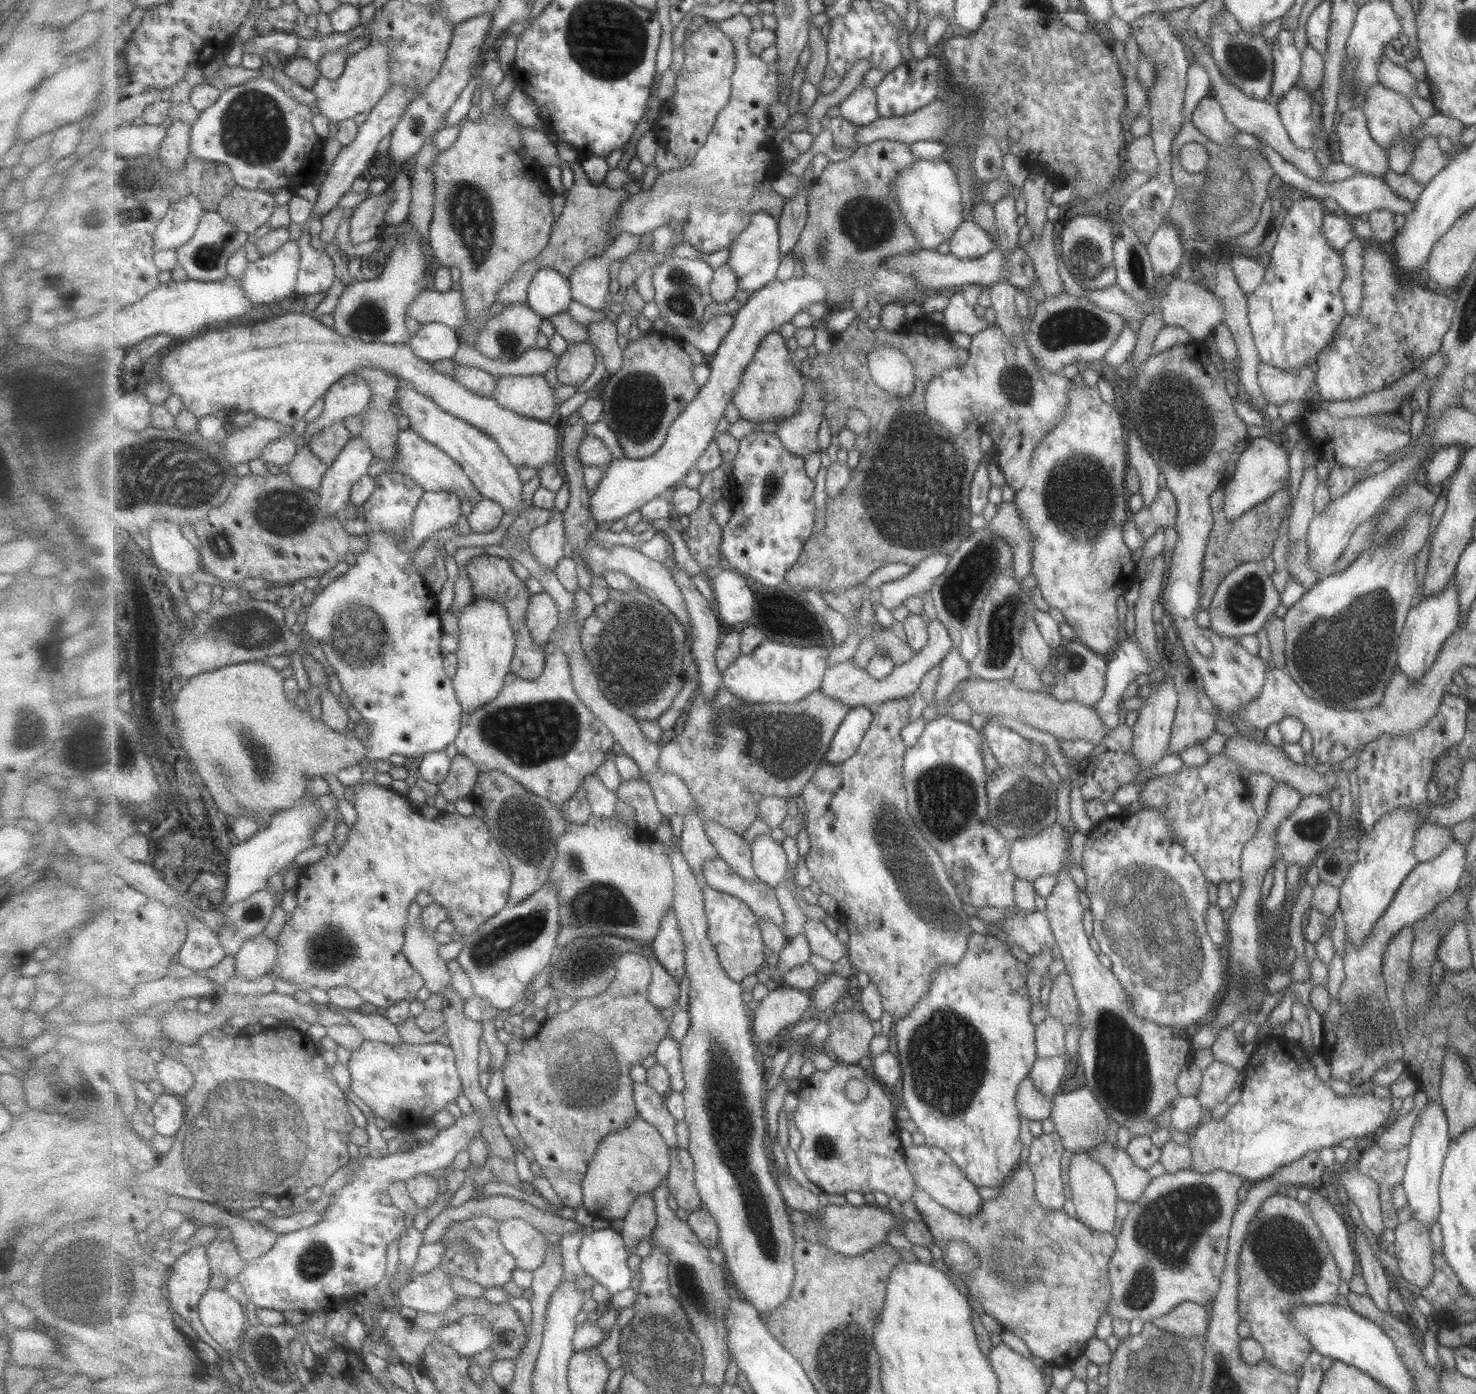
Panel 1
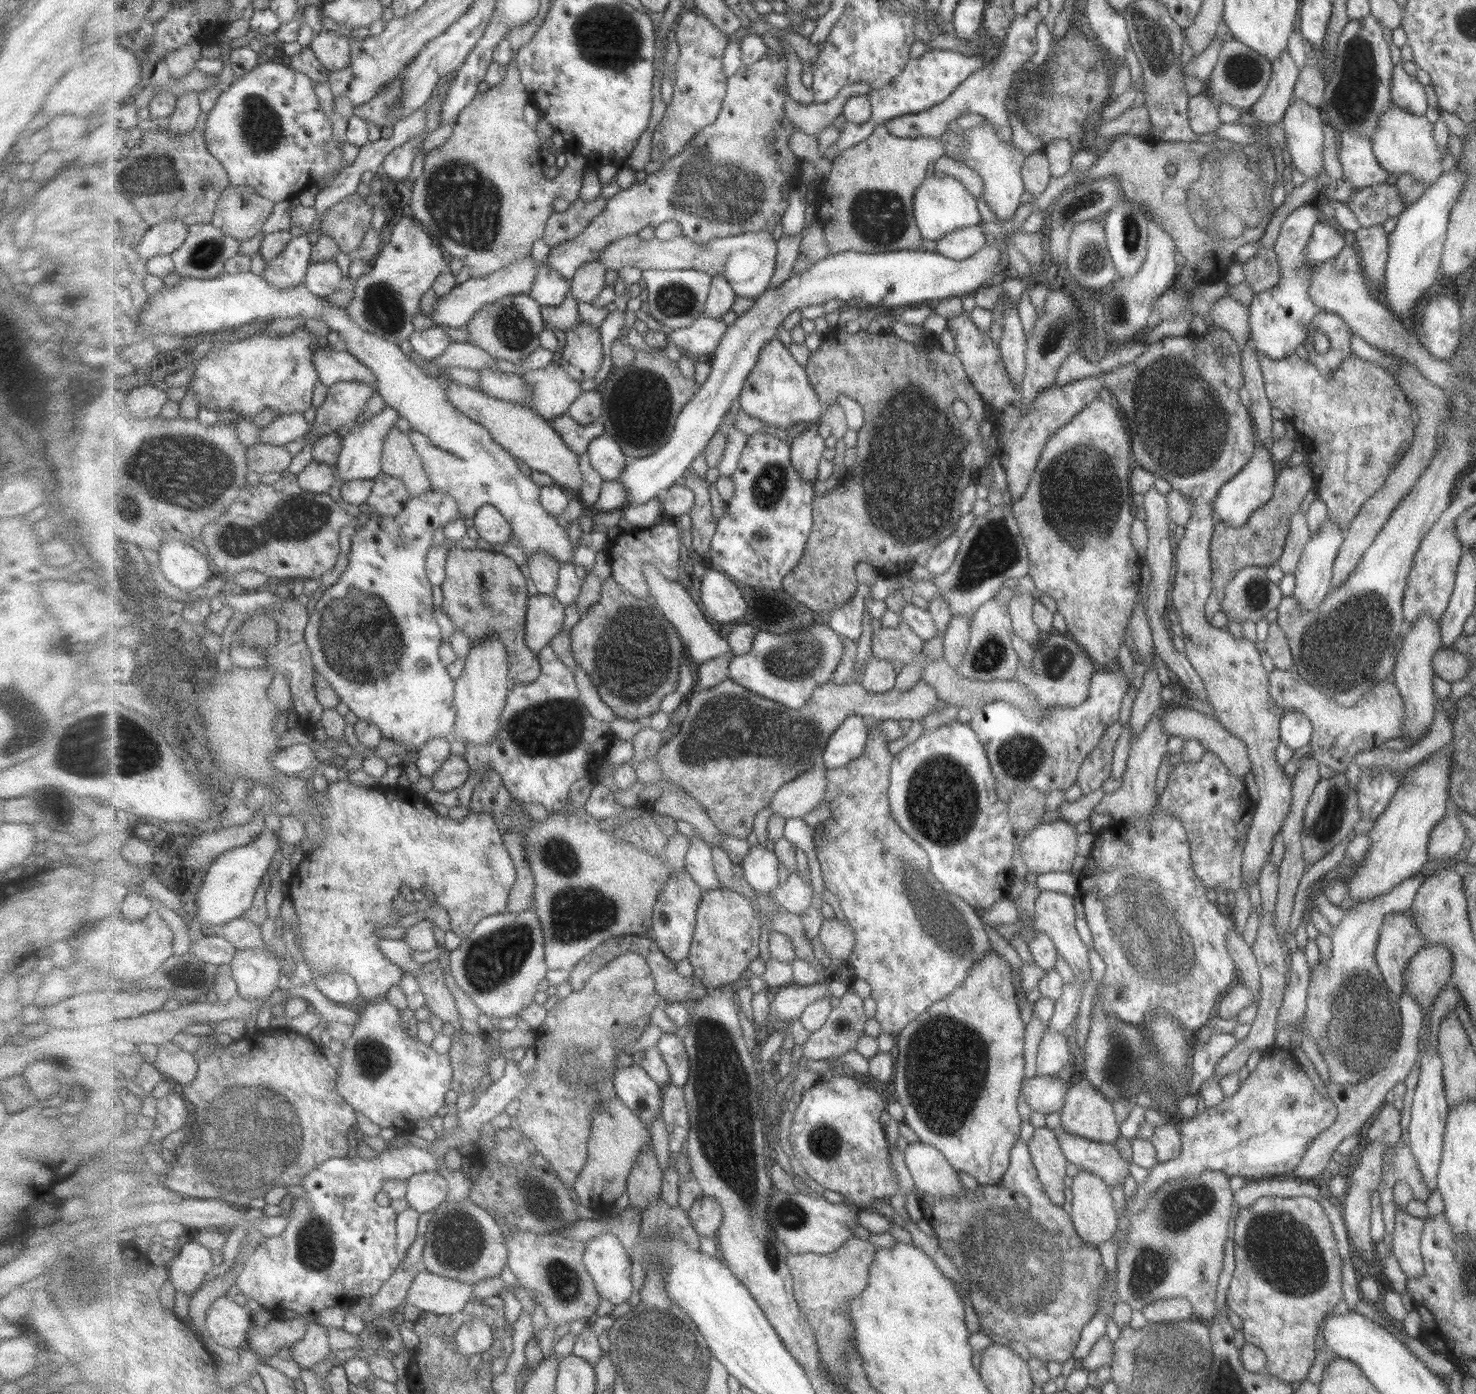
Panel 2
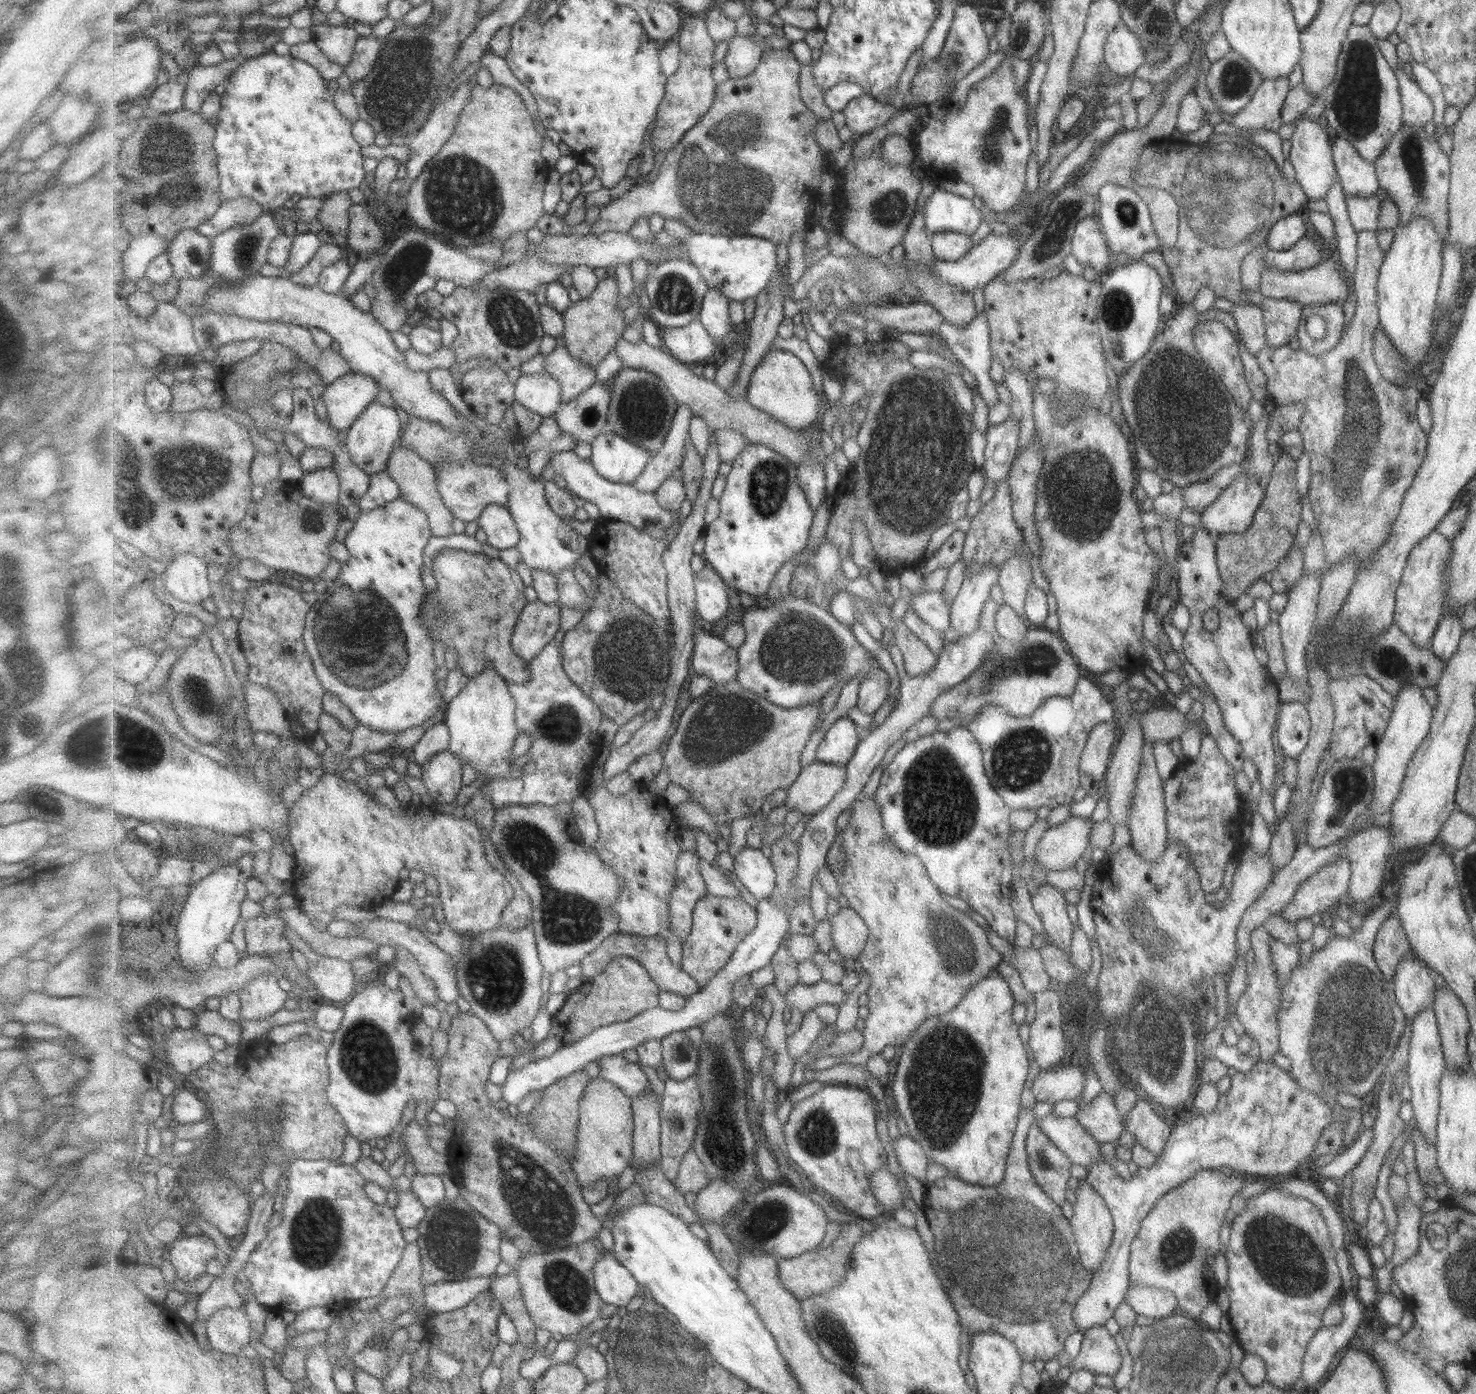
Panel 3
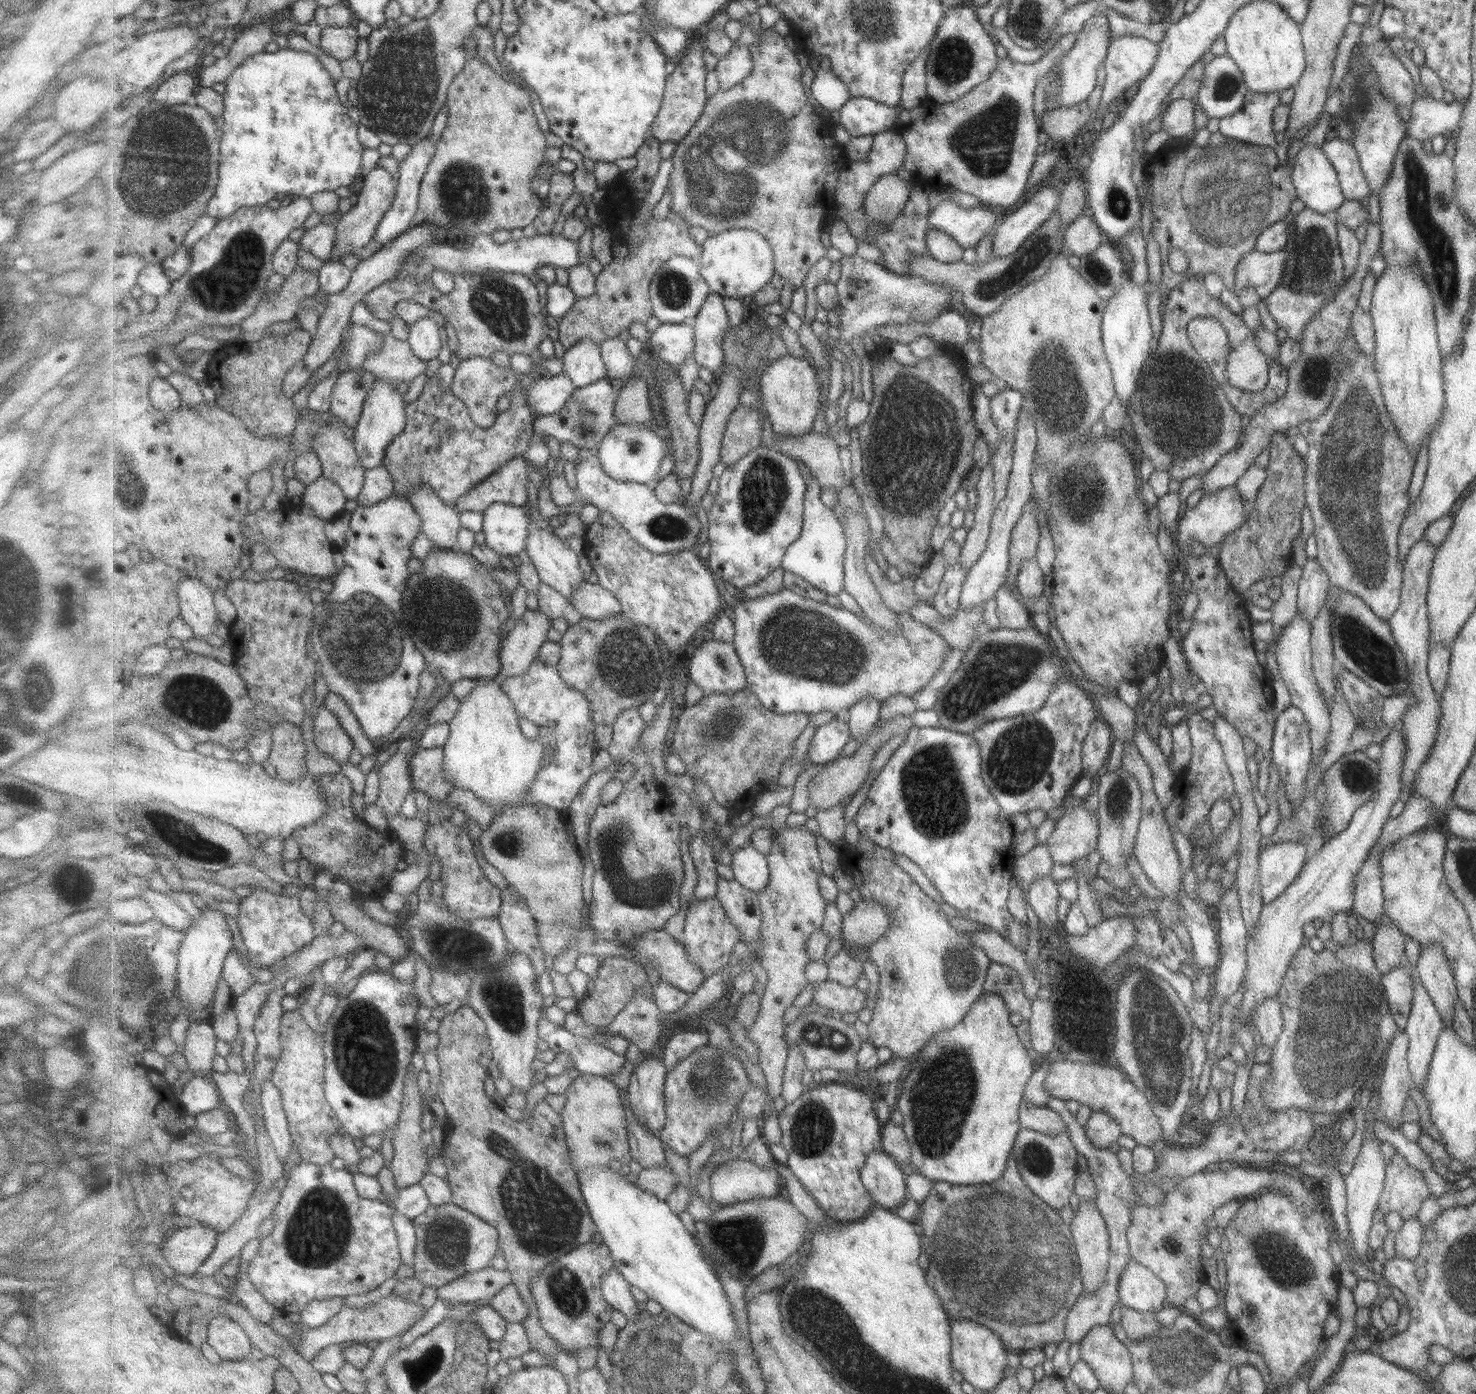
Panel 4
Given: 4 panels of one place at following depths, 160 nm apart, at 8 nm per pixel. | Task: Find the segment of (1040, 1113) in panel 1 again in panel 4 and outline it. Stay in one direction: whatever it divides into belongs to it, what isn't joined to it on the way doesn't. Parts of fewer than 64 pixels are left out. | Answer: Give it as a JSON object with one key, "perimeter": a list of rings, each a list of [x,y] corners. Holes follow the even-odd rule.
{"perimeter":[[[1055,1061],[1048,1064],[1043,1082],[1043,1090],[1051,1098],[1074,1100],[1079,1105],[1087,1105],[1093,1111],[1103,1111],[1111,1115],[1125,1134],[1139,1146],[1149,1147],[1160,1139],[1162,1132],[1146,1096],[1124,1075],[1116,1065],[1095,1064],[1080,1061]]]}

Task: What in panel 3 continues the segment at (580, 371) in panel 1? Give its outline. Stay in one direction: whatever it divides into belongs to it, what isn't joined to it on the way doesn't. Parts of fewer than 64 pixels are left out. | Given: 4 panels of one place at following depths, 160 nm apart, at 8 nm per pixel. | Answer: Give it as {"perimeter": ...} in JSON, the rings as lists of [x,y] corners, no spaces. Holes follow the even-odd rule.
{"perimeter":[[[611,276],[600,282],[591,297],[581,298],[563,313],[564,333],[562,336],[571,356],[595,369],[605,360],[606,356],[609,356],[609,353],[623,338],[623,330],[627,328],[626,310],[619,308],[622,300],[617,279],[615,276]]]}

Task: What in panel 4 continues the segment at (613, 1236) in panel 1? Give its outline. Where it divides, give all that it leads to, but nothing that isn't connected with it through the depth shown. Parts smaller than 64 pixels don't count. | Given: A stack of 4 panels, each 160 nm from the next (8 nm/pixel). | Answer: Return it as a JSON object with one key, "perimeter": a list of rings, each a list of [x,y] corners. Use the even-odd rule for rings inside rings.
{"perimeter":[[[612,1269],[601,1284],[605,1300],[608,1300],[614,1309],[621,1311],[628,1323],[634,1321],[641,1312],[635,1296],[631,1294],[631,1286],[616,1269]]]}

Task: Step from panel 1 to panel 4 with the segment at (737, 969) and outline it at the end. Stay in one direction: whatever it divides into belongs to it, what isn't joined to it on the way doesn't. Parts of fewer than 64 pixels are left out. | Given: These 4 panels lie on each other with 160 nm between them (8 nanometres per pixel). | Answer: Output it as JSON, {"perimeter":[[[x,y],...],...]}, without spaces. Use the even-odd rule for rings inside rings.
{"perimeter":[[[717,897],[691,902],[685,918],[681,943],[685,945],[689,960],[697,968],[701,968],[706,978],[719,972],[731,962],[733,948],[740,942],[742,942],[741,929],[730,919]]]}

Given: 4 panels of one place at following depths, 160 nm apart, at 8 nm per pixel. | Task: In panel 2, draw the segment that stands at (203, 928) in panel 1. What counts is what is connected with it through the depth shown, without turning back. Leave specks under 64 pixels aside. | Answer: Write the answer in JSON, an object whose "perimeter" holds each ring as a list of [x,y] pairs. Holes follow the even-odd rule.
{"perimeter":[[[196,936],[192,938],[190,950],[201,962],[220,967],[230,964],[237,948],[219,936]]]}

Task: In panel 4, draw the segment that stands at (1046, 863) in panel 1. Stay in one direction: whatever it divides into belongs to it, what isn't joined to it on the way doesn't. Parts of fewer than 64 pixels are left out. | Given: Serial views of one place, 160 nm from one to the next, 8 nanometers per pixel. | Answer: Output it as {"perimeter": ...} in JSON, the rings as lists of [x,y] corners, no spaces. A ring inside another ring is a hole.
{"perimeter":[[[1083,806],[1065,809],[1044,844],[1052,863],[1071,865],[1083,860],[1096,845],[1098,820]]]}

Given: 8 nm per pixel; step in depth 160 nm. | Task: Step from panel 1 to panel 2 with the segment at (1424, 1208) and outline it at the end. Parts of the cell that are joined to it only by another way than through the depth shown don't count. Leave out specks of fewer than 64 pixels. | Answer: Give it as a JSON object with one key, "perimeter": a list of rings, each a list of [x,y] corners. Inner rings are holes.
{"perimeter":[[[1428,1037],[1425,1045],[1426,1049],[1423,1052],[1419,1065],[1419,1075],[1412,1097],[1410,1120],[1406,1132],[1409,1138],[1408,1147],[1413,1162],[1430,1193],[1436,1188],[1436,1174],[1442,1151],[1443,1129],[1445,1128],[1445,1119],[1449,1108],[1445,1100],[1444,1084],[1442,1083],[1440,1073],[1442,1069],[1441,1061],[1439,1060],[1438,1053],[1431,1050],[1429,1042]]]}

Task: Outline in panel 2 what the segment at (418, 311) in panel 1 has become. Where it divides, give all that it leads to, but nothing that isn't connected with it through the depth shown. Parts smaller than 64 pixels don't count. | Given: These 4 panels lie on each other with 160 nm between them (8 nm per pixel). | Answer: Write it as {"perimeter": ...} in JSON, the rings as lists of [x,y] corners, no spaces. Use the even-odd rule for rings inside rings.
{"perimeter":[[[533,256],[527,257],[493,273],[493,275],[475,279],[470,278],[462,284],[459,284],[447,296],[438,297],[430,316],[437,326],[449,327],[451,329],[461,329],[466,327],[467,324],[476,316],[481,308],[487,307],[499,300],[510,295],[525,295],[533,288],[537,278],[537,261]]]}

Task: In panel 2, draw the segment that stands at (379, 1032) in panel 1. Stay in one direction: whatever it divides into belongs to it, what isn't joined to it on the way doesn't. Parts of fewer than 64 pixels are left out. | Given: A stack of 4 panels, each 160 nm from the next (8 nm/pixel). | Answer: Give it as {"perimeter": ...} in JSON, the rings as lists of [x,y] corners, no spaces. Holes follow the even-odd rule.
{"perimeter":[[[311,983],[308,986],[290,987],[289,992],[294,997],[305,999],[311,1004],[311,1009],[319,1012],[327,1024],[331,1022],[342,1022],[343,1024],[355,1025],[360,1019],[359,1013],[347,1010],[345,1005],[337,1004],[327,998],[318,987]]]}

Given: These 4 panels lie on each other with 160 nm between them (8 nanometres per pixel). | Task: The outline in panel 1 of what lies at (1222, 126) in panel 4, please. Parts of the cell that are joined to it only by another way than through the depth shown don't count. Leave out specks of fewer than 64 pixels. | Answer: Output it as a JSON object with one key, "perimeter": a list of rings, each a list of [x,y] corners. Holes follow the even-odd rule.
{"perimeter":[[[1280,29],[1270,41],[1273,76],[1270,82],[1270,91],[1265,100],[1276,104],[1281,95],[1297,83],[1300,73],[1300,55],[1293,45],[1292,33]]]}

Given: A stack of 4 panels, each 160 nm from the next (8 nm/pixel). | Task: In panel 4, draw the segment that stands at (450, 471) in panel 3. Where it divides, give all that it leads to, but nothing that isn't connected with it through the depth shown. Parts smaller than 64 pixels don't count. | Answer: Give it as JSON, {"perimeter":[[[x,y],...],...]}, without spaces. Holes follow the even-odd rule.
{"perimeter":[[[521,456],[510,460],[499,471],[466,492],[455,504],[462,512],[484,512],[495,503],[517,505],[527,504],[527,460]]]}

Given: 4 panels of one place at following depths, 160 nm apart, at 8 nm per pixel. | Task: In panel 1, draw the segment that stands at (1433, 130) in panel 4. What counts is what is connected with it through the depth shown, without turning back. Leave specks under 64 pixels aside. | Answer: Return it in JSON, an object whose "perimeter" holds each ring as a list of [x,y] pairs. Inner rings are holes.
{"perimeter":[[[1381,55],[1376,60],[1375,70],[1376,82],[1382,87],[1393,89],[1407,98],[1410,94],[1415,94],[1417,80],[1409,75],[1405,69],[1389,61],[1385,55]]]}

